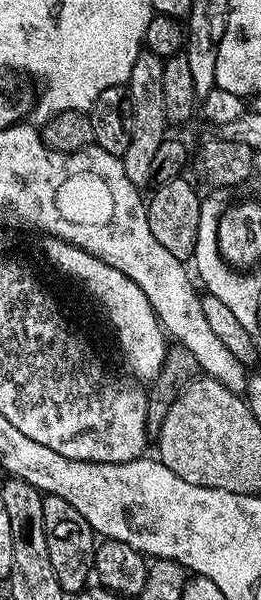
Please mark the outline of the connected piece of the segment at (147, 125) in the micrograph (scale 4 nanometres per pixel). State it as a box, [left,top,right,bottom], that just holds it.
[121,51,170,187]

